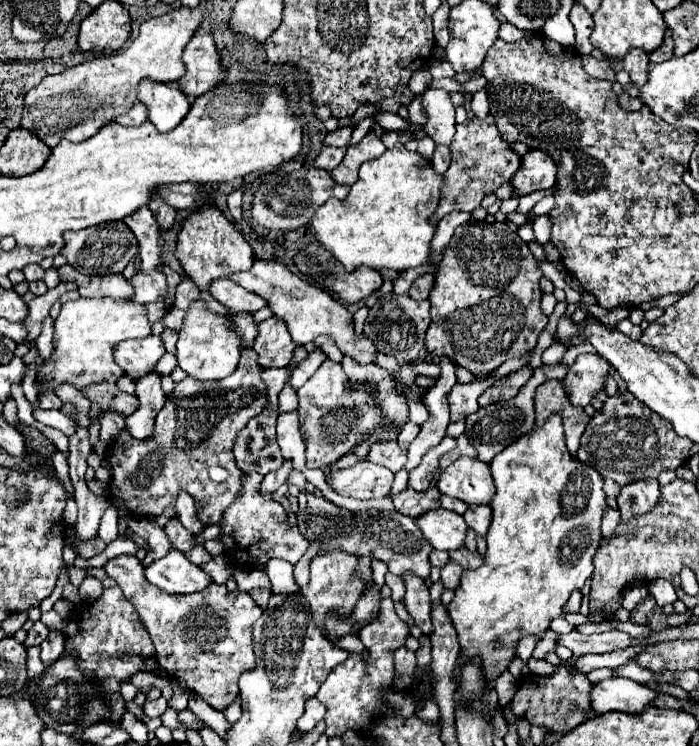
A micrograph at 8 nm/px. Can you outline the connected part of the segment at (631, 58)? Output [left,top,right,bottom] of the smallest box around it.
[622,49,648,87]

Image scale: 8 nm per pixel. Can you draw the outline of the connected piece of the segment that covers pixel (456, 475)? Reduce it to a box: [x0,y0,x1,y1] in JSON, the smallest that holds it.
[436,457,494,503]

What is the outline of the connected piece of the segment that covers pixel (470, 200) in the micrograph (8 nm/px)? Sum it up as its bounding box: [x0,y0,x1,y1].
[428,115,520,225]

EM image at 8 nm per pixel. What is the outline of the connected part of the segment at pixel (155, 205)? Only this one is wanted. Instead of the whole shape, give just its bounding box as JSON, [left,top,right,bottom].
[148,199,176,231]

